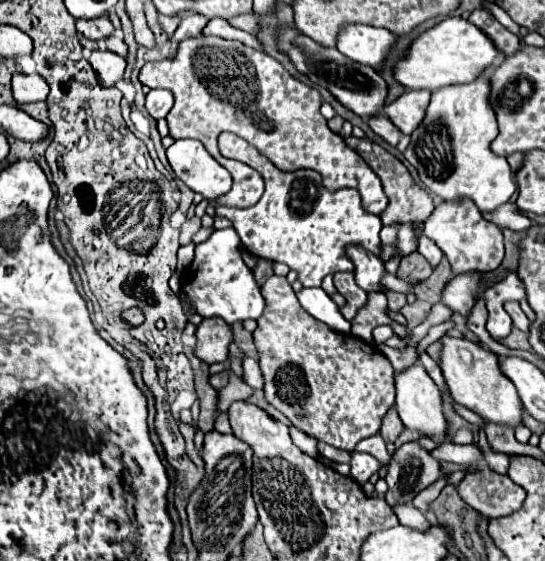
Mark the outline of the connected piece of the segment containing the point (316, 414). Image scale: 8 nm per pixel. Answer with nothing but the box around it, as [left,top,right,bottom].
[254,276,394,452]

